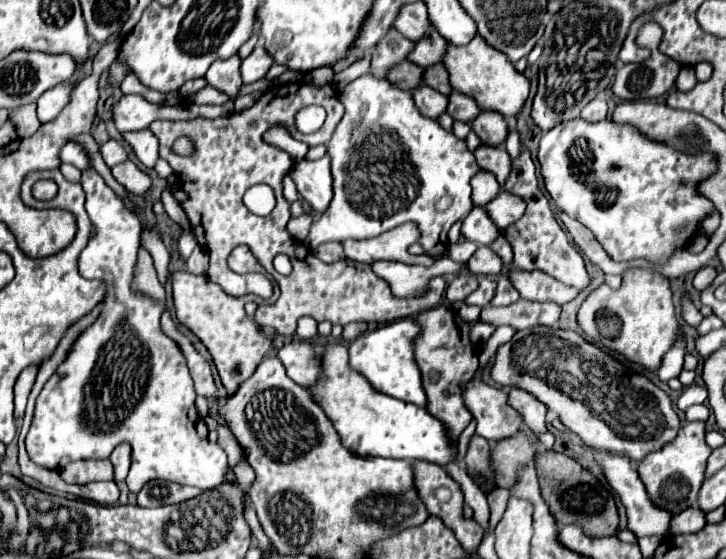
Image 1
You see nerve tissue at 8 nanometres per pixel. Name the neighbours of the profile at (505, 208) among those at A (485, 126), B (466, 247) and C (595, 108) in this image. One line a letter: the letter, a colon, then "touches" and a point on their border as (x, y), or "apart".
A: apart
B: apart
C: apart

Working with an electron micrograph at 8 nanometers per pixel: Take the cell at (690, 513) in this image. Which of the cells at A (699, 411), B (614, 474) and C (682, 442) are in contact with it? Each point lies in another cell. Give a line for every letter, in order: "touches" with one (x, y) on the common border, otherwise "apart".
A: apart
B: touches (670, 524)
C: touches (684, 509)

